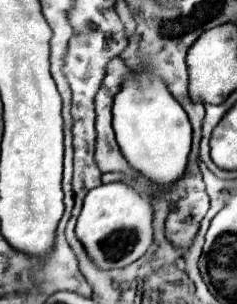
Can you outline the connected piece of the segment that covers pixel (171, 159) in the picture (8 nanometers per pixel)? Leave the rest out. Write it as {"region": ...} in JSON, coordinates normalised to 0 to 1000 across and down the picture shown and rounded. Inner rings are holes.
{"region":[[[561,240],[527,260],[477,339],[477,424],[519,516],[629,595],[671,615],[713,615],[781,576],[806,503],[806,405],[671,253],[637,240]]]}

